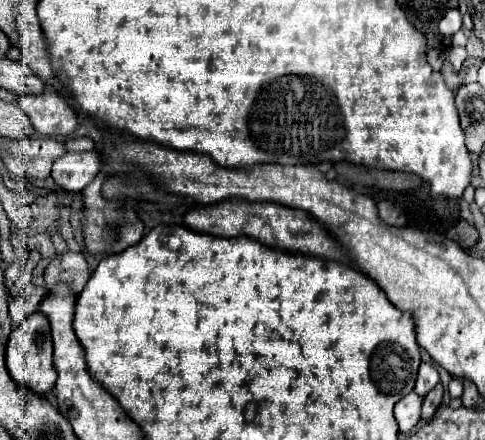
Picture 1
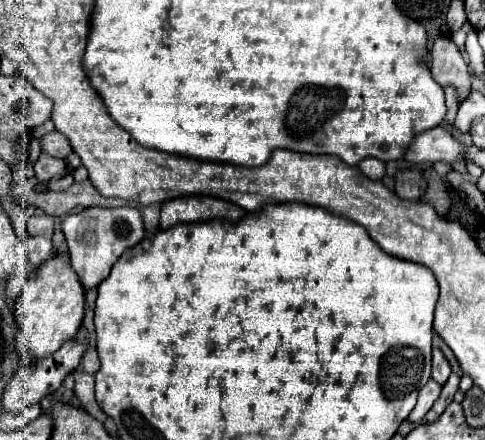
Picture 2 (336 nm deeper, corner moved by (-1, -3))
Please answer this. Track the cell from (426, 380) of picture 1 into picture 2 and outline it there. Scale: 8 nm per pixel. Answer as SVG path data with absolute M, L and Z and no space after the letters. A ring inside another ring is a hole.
M433 349L433 371L431 371L431 379L437 381L439 385L443 385L449 375L451 375L451 367L449 367L447 359L443 357L443 353L439 349Z

